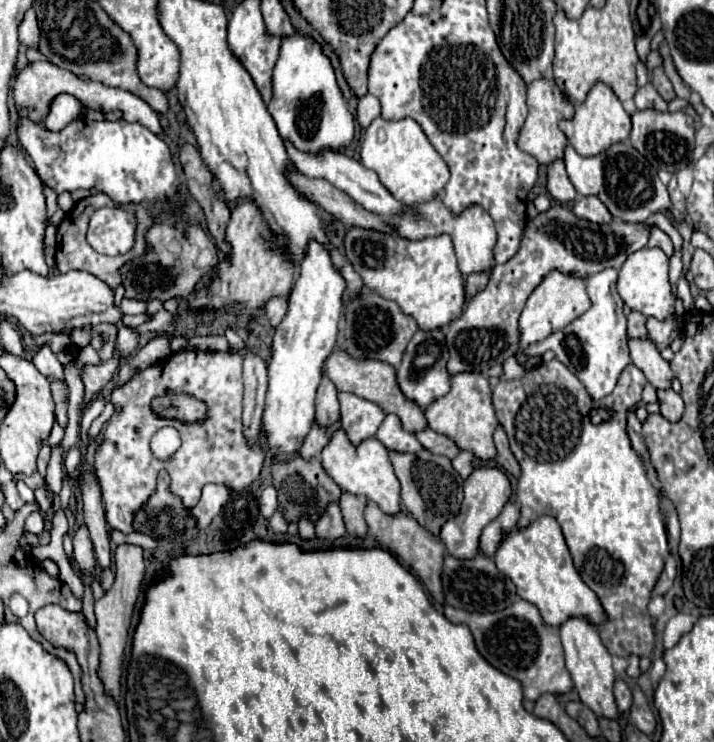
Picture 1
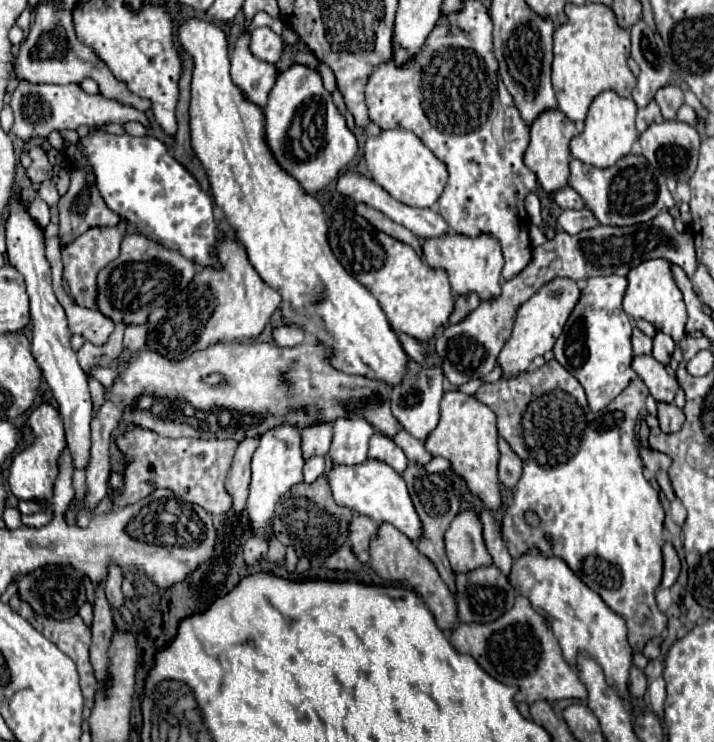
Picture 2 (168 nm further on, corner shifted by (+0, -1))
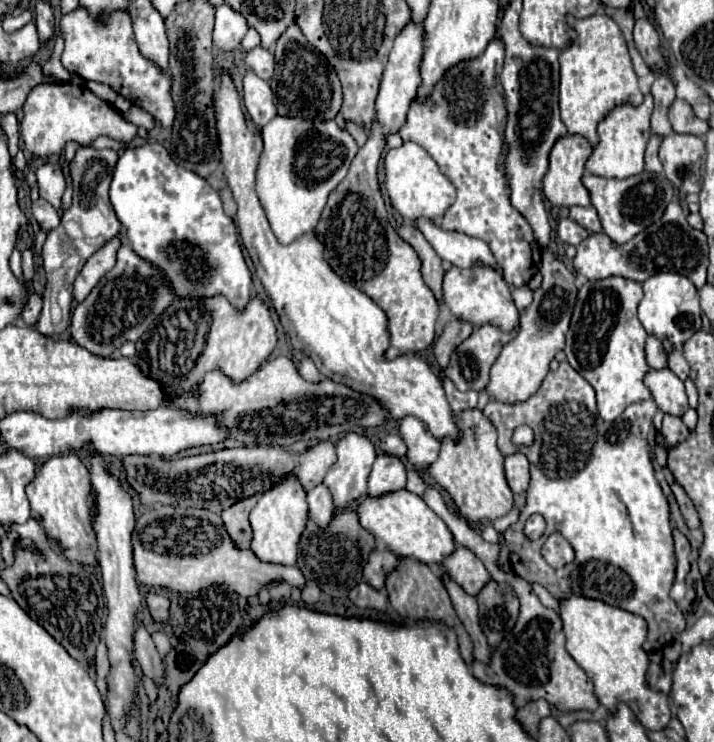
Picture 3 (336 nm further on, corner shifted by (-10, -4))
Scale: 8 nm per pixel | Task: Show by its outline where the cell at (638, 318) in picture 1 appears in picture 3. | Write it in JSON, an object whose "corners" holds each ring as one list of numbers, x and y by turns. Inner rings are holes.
{"corners":[[655,336,647,338,645,358,647,358,647,364,651,368,665,368,667,366,667,352,665,352,665,348,663,348,659,338,655,338]]}

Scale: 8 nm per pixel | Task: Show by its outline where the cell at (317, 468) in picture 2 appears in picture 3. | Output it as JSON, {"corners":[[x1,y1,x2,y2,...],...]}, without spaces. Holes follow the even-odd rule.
{"corners":[[323,484,311,488,307,492,307,502,311,510,311,520,315,520,319,526,327,526,327,522,331,520,335,512,333,502,331,502,331,490,327,490,327,486]]}

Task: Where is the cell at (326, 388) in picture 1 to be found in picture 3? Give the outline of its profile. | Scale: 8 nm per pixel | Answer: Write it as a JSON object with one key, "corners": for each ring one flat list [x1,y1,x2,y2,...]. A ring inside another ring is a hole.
{"corners":[[319,442,315,446,305,448,299,454,299,466,297,466,297,474,301,484,305,486,305,490,311,490,313,486,317,486,319,482,323,482,325,472,329,470,329,466,335,462,335,444,333,442]]}

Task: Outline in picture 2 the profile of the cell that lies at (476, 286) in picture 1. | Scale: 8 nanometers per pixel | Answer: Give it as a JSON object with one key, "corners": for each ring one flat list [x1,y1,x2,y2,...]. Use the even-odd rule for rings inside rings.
{"corners":[[461,295,461,297,457,297,455,303,453,303,453,311,451,311,451,315,449,315,449,323,445,323,443,327,461,323,477,305,479,305,477,295]]}

